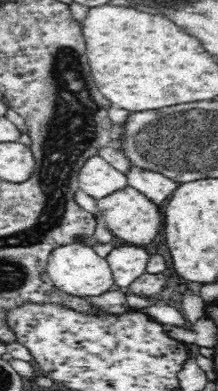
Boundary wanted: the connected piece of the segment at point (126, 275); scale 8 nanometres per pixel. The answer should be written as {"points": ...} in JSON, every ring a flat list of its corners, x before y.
{"points":[[131,244,114,247,106,257,117,288,129,287,146,271,151,248]]}

